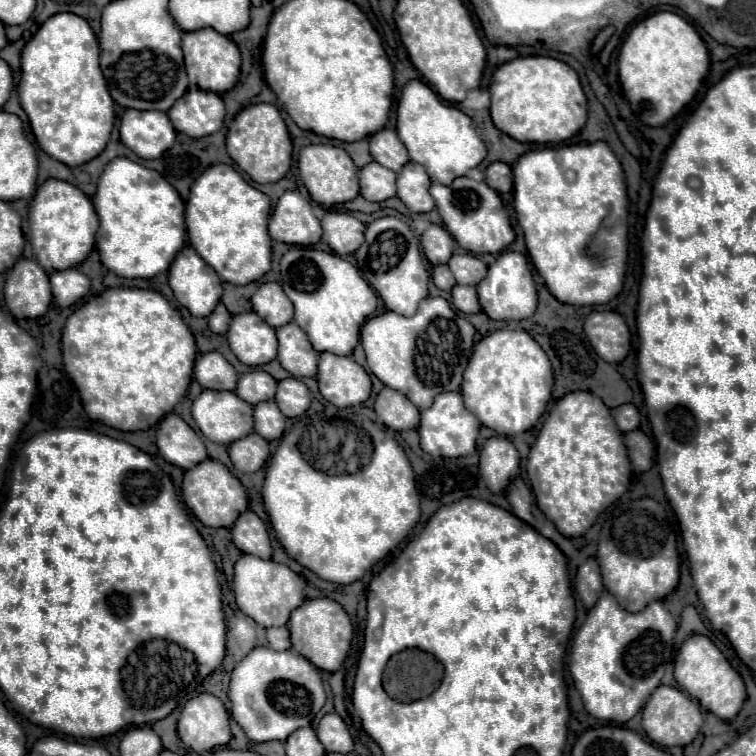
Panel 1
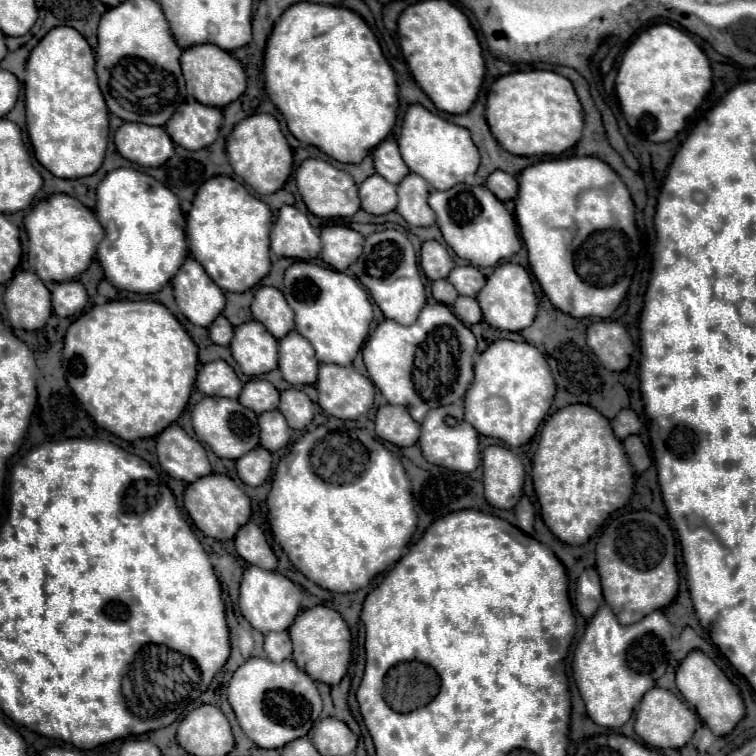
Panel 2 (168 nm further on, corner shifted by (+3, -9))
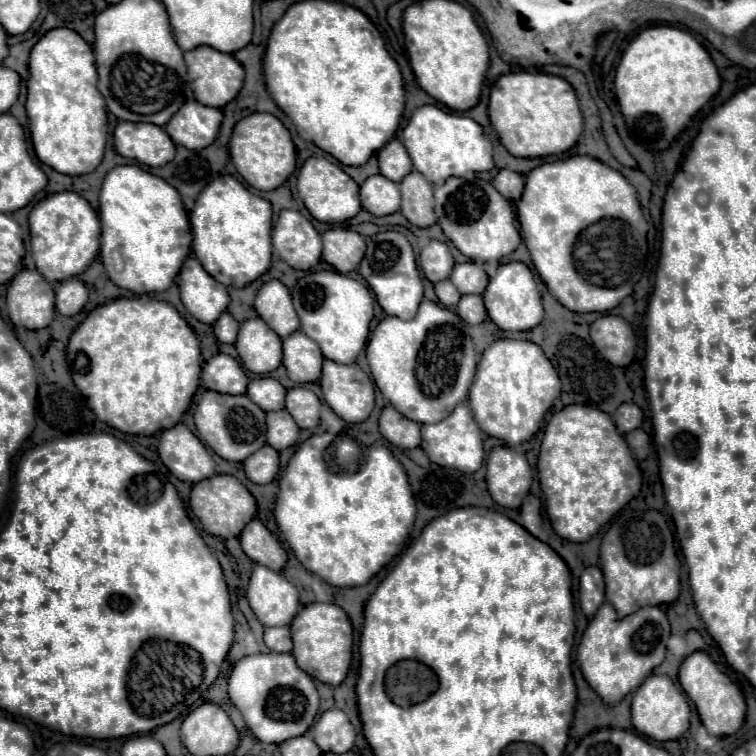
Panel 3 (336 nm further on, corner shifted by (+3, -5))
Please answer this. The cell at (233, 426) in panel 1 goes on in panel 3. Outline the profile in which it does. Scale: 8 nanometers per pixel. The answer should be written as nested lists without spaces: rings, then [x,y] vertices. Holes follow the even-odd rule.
[[[204,391],[194,411],[194,423],[200,437],[216,455],[228,461],[244,461],[252,451],[258,451],[266,443],[264,417],[266,413],[246,395],[222,395],[216,391]]]

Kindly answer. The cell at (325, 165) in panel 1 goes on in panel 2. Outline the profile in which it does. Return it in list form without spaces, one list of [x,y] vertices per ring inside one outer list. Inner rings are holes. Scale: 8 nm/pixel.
[[[306,159],[298,169],[296,169],[296,185],[298,191],[316,217],[322,219],[332,219],[332,217],[352,217],[360,209],[360,199],[358,199],[358,185],[354,179],[330,163],[322,159]]]

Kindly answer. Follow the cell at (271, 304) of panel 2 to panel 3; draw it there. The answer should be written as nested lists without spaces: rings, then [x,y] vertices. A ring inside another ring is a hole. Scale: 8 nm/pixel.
[[[276,279],[264,283],[258,289],[254,309],[282,339],[300,327],[298,315],[292,305],[292,297],[288,289]]]

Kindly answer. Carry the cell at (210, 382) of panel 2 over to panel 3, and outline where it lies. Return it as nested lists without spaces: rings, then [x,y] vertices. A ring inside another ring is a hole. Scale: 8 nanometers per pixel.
[[[218,353],[202,367],[202,385],[206,389],[228,393],[228,395],[242,395],[246,393],[248,377],[238,365],[238,361],[230,355]]]

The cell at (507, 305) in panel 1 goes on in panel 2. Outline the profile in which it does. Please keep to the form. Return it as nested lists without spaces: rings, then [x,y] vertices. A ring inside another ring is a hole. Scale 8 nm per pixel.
[[[502,263],[496,267],[496,271],[488,277],[484,289],[478,293],[478,303],[482,307],[484,321],[502,331],[522,331],[530,327],[538,309],[532,279],[526,269],[516,263]]]

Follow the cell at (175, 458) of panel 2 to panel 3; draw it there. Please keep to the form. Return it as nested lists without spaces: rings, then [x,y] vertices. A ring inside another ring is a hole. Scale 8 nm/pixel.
[[[184,423],[162,431],[158,455],[170,473],[182,481],[198,483],[214,475],[210,453]]]

